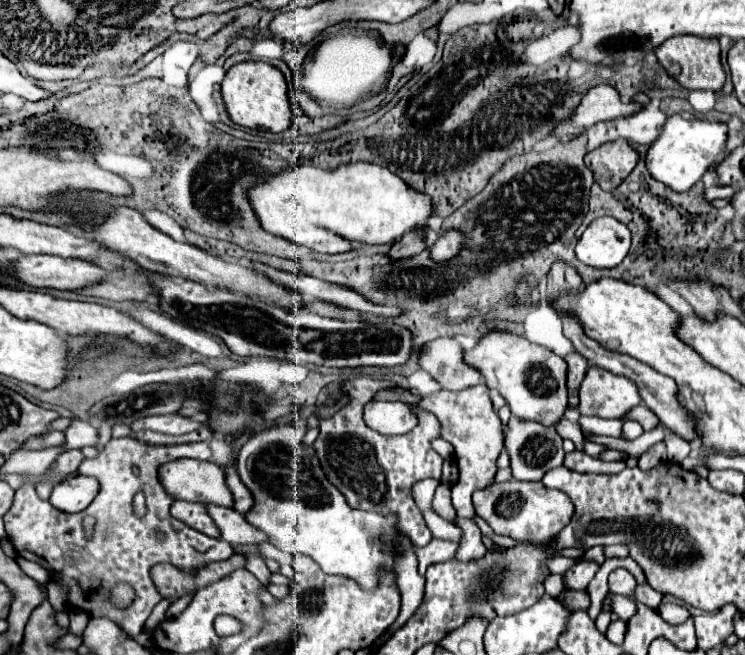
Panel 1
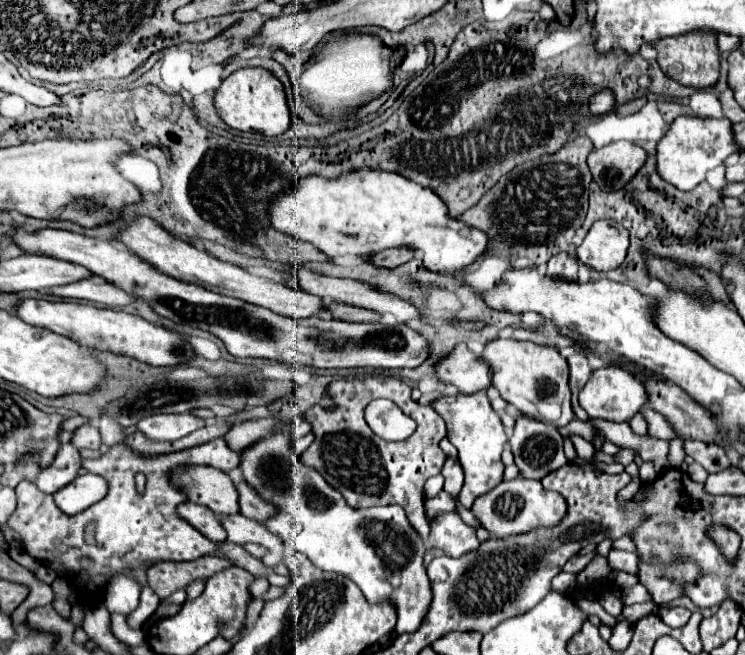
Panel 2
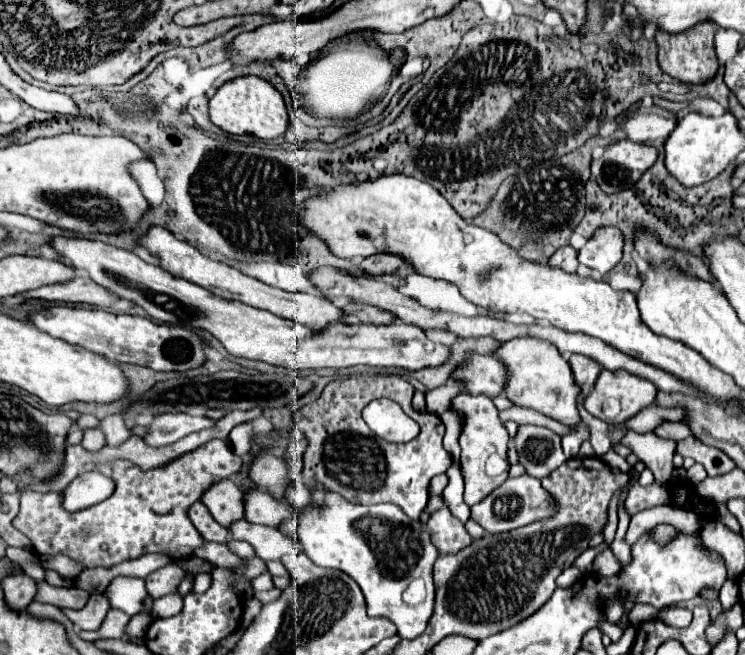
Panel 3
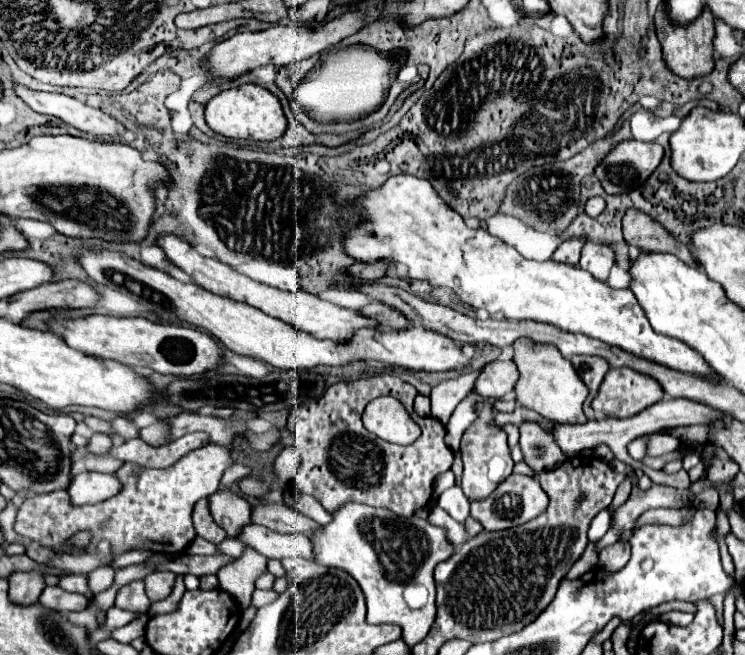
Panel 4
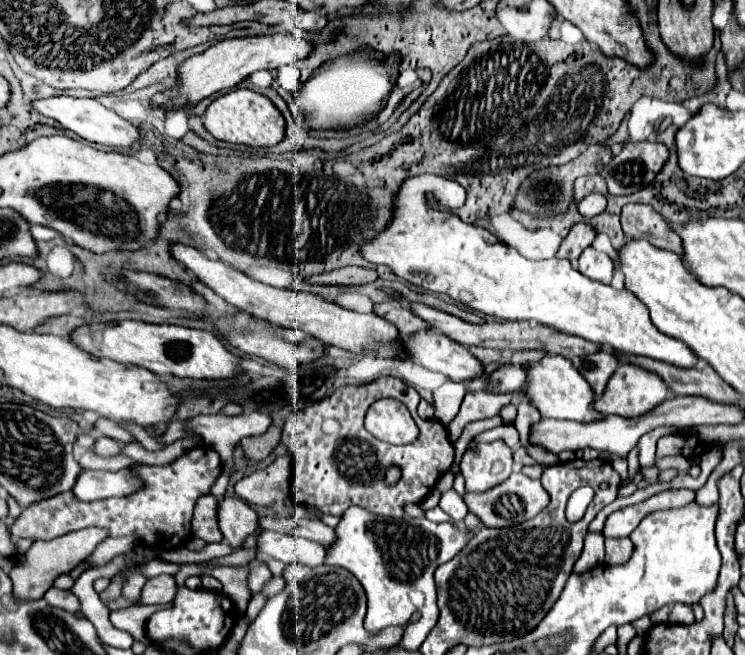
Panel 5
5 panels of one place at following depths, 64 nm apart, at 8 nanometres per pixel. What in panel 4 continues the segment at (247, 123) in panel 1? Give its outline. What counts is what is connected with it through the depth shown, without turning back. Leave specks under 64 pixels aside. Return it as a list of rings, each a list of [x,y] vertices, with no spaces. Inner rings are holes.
[[[244,84],[244,86],[230,88],[214,96],[206,104],[206,124],[216,134],[234,138],[234,140],[272,142],[272,140],[278,140],[286,132],[286,116],[278,98],[256,84]]]

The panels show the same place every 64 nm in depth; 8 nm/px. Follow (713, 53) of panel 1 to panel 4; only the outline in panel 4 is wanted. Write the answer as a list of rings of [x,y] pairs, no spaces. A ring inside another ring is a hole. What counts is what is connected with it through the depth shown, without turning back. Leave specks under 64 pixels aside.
[[[662,2],[656,12],[656,34],[658,34],[658,40],[664,50],[664,60],[674,74],[678,74],[682,78],[694,78],[694,76],[704,76],[704,74],[712,72],[712,68],[714,68],[714,58],[712,58],[714,16],[712,16],[712,12],[704,12],[704,16],[700,16],[700,20],[692,20],[692,24],[688,24],[688,28],[676,28],[676,24],[668,24],[668,16],[664,16],[664,2]]]

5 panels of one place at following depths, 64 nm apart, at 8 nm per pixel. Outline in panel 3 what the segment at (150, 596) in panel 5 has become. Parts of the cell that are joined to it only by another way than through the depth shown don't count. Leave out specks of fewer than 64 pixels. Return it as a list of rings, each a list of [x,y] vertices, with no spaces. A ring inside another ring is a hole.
[[[168,564],[168,566],[152,572],[146,578],[146,590],[152,598],[162,598],[166,594],[176,592],[176,588],[184,576],[186,576],[186,572],[182,568],[178,568],[176,564]]]

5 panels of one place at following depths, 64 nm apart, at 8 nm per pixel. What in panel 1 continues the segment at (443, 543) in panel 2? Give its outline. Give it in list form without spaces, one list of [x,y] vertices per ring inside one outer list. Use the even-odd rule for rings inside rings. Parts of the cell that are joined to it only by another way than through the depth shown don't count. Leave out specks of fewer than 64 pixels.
[[[458,516],[452,520],[452,524],[456,524],[462,530],[462,538],[458,542],[458,558],[462,562],[466,562],[466,560],[478,558],[480,554],[484,556],[486,546],[482,544],[482,538],[480,538],[482,534],[480,534],[478,526],[472,520],[460,520]]]

